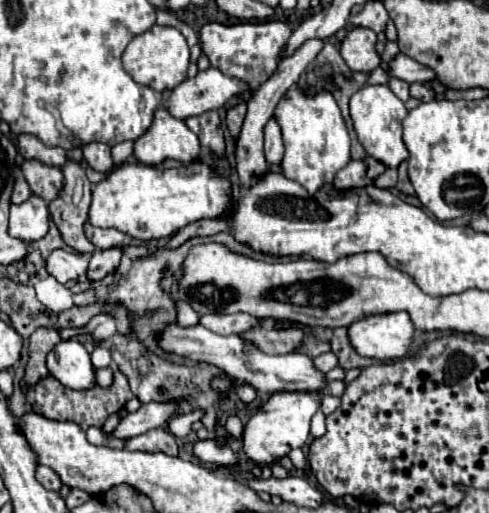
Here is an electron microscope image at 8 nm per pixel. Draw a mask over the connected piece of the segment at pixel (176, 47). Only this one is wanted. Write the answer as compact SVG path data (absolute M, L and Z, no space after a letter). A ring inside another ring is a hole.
M154 24L150 30L134 36L122 54L124 70L138 84L150 86L158 92L172 90L174 86L178 86L188 74L188 64L190 64L190 48L186 44L186 38L178 28L172 28L172 26Z

